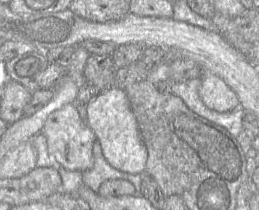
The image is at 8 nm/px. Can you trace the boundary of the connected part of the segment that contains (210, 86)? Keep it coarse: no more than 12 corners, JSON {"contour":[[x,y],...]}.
{"contour":[[203,72],[199,95],[211,110],[240,108],[237,94]]}

